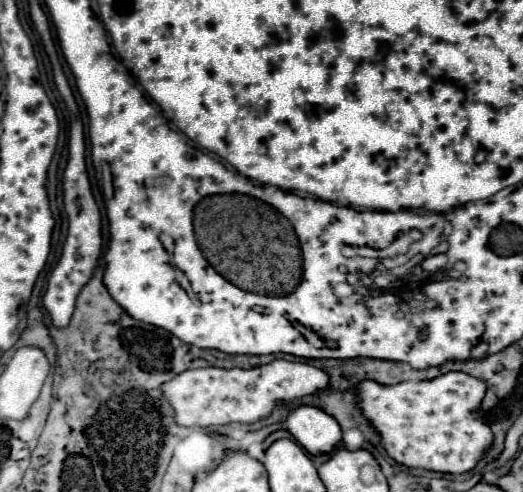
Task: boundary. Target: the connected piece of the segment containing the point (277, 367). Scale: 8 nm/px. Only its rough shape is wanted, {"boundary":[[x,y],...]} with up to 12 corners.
{"boundary":[[274,359],[188,369],[160,391],[180,427],[256,423],[330,389],[326,371]]}

